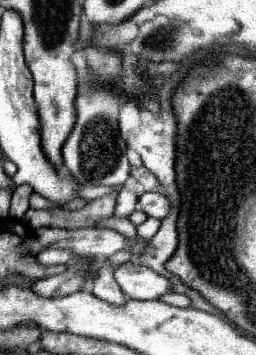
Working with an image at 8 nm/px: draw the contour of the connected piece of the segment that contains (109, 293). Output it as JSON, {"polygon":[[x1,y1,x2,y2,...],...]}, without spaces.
{"polygon":[[121,251,110,258,98,270,96,278,92,280,92,294,98,296,100,300,112,302,112,304,124,304,126,296,120,292,120,286,114,280,114,270,131,260,131,254,128,251]]}

